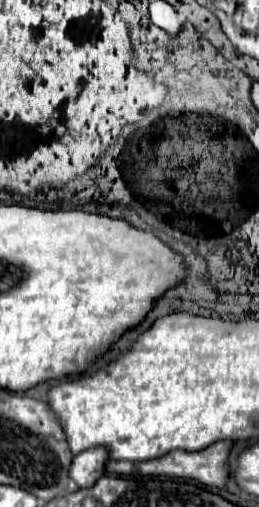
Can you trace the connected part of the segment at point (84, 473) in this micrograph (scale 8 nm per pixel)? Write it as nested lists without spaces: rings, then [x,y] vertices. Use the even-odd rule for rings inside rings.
[[[102,448],[84,450],[84,454],[74,456],[70,464],[70,478],[76,482],[78,488],[88,488],[106,474],[104,472],[106,460],[108,460],[108,454]]]

